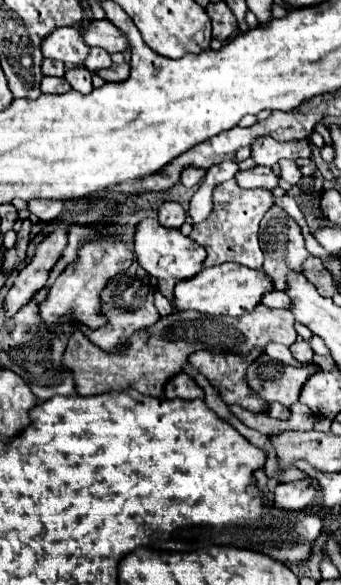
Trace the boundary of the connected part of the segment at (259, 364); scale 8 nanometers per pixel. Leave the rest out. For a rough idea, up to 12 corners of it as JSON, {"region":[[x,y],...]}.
{"region":[[262,354],[246,380],[262,400],[288,408],[314,368]]}

